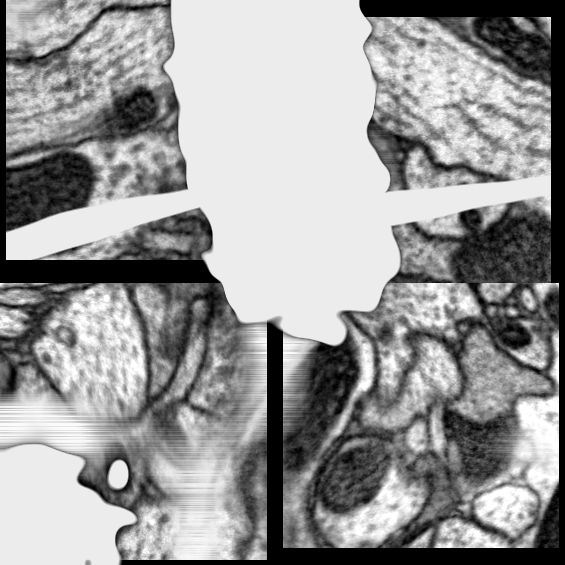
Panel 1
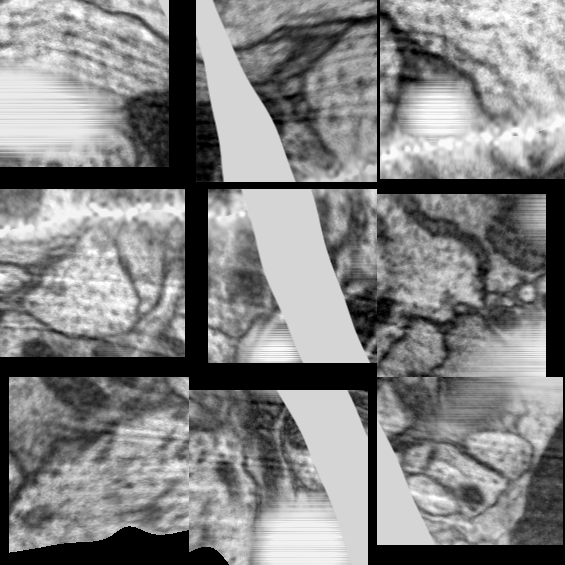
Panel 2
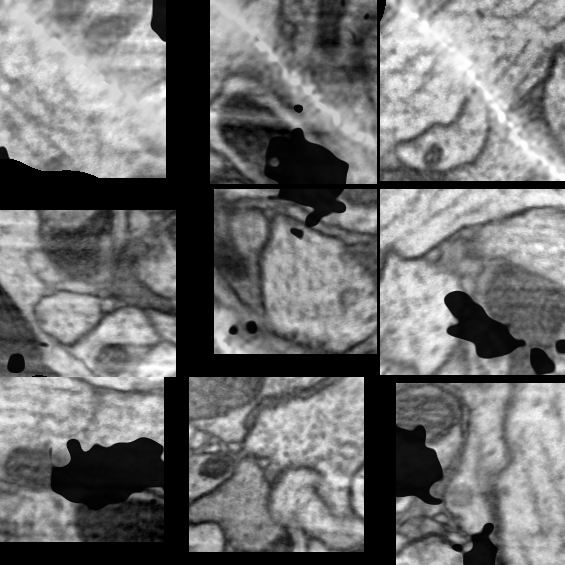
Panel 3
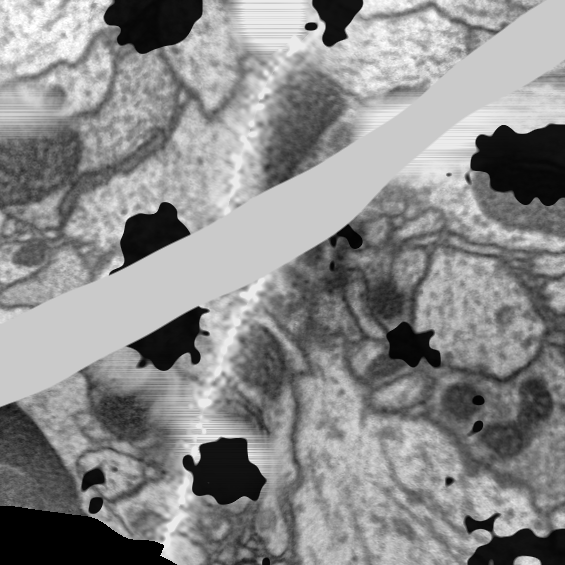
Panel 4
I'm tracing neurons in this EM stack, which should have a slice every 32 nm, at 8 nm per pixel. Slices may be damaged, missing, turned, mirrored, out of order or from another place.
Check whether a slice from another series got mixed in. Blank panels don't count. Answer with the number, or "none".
none

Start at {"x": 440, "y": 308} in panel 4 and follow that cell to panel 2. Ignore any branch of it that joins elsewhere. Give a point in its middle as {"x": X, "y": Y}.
{"x": 88, "y": 295}

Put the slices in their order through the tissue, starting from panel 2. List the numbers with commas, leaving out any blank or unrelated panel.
2, 1, 3, 4

